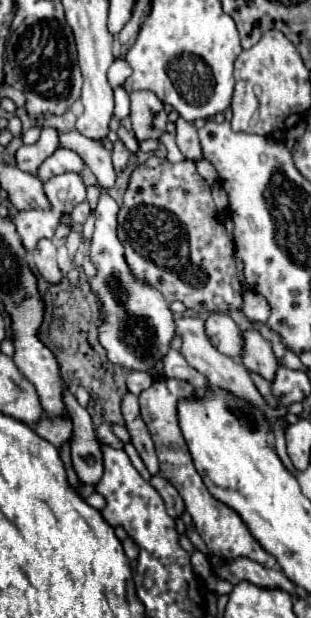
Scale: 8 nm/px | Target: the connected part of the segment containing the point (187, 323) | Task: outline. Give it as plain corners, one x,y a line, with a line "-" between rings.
178,317
176,323
178,323
178,331
176,333
184,341
184,347
180,351
186,357
186,361
188,361
190,367
194,367
196,371
200,371
214,387
226,387
226,391
234,391
234,395
242,395
244,399
250,399
250,403
258,403
258,407
262,407
262,411
266,411
266,415
270,415
270,417
282,417
282,415
286,415
286,407
270,409
266,405
266,401
260,397
258,389
254,387
254,383
250,379
250,371
240,361
234,361
232,357
222,355
210,343
210,339
206,335
206,329
204,329
204,319
198,319
198,317

